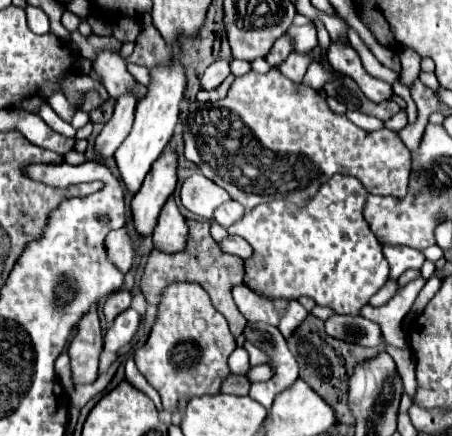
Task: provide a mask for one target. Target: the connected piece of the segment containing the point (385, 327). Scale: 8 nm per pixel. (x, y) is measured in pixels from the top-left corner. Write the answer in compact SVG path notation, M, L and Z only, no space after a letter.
M418 277L414 281L410 281L406 287L402 287L386 305L382 307L373 307L366 305L360 315L362 317L368 317L368 319L374 319L376 323L380 323L382 327L382 335L384 335L384 341L396 349L406 349L406 337L404 337L404 331L402 331L402 319L408 315L410 307L414 305L420 289L424 287L426 279L424 277Z

